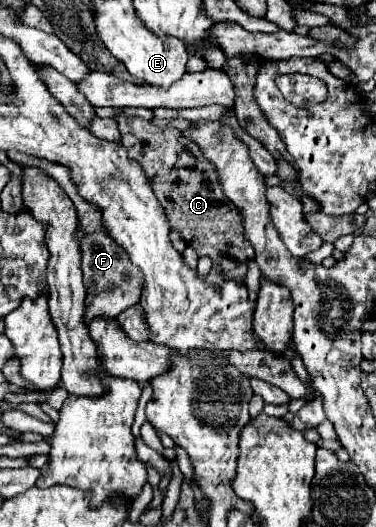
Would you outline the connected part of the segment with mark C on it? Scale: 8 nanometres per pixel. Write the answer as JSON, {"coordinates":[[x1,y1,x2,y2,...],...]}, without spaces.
{"coordinates":[[119,116,117,122,121,130,121,144,127,148,129,158,137,160,145,170,169,224,185,238,187,246,195,248,199,258,209,256,211,262,221,268,225,280,245,284,255,250,245,238,241,212,221,190,213,162,207,160,201,148,177,128,157,128,149,120,125,116]]}

